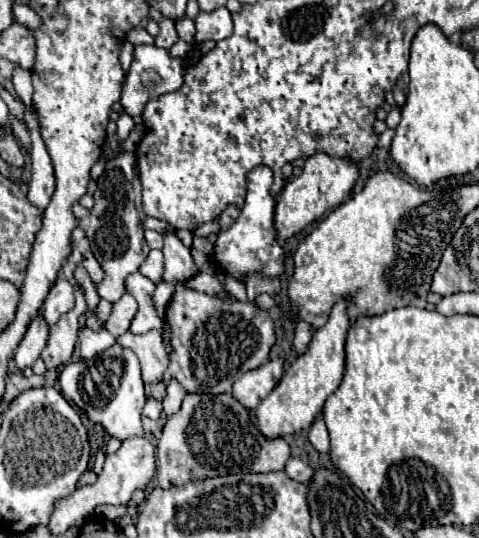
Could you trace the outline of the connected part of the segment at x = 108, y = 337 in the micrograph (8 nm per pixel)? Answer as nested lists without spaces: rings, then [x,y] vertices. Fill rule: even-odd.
[[[83,325],[79,329],[79,345],[81,345],[81,357],[83,359],[93,359],[101,351],[109,349],[113,343],[115,343],[115,337],[105,327],[99,331],[93,331],[87,325]]]

